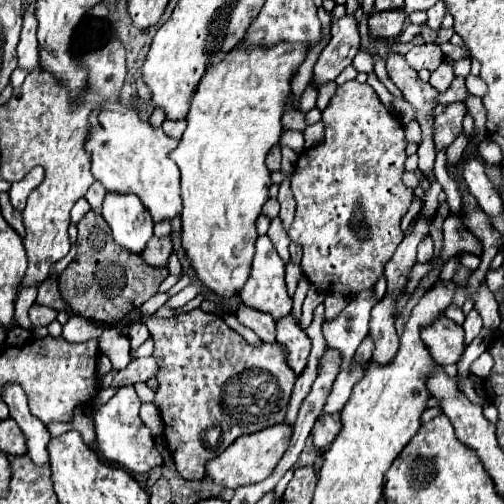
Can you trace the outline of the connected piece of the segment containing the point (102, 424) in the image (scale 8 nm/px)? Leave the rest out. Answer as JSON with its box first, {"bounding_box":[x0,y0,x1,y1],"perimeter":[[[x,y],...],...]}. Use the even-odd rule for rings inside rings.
{"bounding_box":[94,385,162,473],"perimeter":[[[133,385],[123,386],[116,395],[94,413],[96,423],[96,447],[106,463],[116,463],[130,473],[148,473],[154,465],[162,465],[162,457],[156,449],[150,429],[138,417],[140,399]]]}

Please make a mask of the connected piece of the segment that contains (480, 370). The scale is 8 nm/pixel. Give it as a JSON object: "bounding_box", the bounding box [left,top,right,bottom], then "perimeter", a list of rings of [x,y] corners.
{"bounding_box":[470,351,494,379],"perimeter":[[[486,351],[486,353],[482,353],[482,355],[472,363],[470,373],[486,379],[486,377],[490,375],[490,371],[492,371],[492,365],[494,365],[494,359],[492,359],[492,355]]]}

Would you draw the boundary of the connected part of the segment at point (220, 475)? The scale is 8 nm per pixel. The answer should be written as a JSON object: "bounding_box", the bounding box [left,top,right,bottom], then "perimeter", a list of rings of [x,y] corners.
{"bounding_box":[206,423,292,489],"perimeter":[[[278,423],[254,435],[242,435],[242,439],[236,439],[222,455],[206,463],[206,477],[210,477],[216,485],[226,489],[236,489],[238,485],[252,485],[252,483],[264,481],[266,477],[272,475],[276,463],[284,455],[290,443],[290,437],[292,437],[292,429],[286,423]]]}

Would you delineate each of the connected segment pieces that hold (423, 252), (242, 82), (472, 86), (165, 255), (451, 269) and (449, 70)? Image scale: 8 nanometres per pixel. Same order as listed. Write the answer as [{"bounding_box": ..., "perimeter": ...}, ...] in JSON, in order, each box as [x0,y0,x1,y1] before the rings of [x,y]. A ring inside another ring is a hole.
[{"bounding_box":[418,235,434,263],"perimeter":[[[426,235],[426,239],[422,239],[422,243],[418,245],[418,263],[428,263],[434,255],[434,241],[430,235]]]},{"bounding_box":[170,43,308,297],"perimeter":[[[278,43],[270,49],[246,49],[238,45],[236,51],[230,51],[224,61],[208,67],[192,97],[186,117],[188,127],[180,139],[180,145],[170,153],[182,173],[182,249],[186,251],[190,267],[200,283],[218,297],[236,297],[240,287],[244,287],[246,279],[250,277],[254,245],[258,239],[256,219],[268,199],[268,187],[272,183],[264,159],[270,147],[278,143],[282,133],[280,115],[290,93],[290,79],[298,71],[306,53],[308,49],[302,43]]]},{"bounding_box":[466,74,486,97],"perimeter":[[[471,74],[466,77],[466,87],[472,95],[478,95],[478,97],[484,97],[484,93],[486,93],[486,83],[480,77],[474,77]]]},{"bounding_box":[142,237,172,267],"perimeter":[[[152,237],[148,241],[148,245],[146,245],[146,249],[142,251],[144,261],[150,263],[150,265],[156,265],[156,267],[166,267],[170,255],[172,255],[172,241],[170,241],[170,237],[164,237],[164,239]]]},{"bounding_box":[440,255,460,281],"perimeter":[[[457,255],[452,257],[444,264],[442,271],[440,273],[440,278],[446,281],[449,281],[450,279],[452,279],[459,265],[460,265],[459,256]]]},{"bounding_box":[430,59,454,93],"perimeter":[[[444,59],[442,65],[432,73],[430,83],[434,83],[434,87],[442,93],[450,87],[450,83],[454,81],[454,61],[452,59]]]}]

